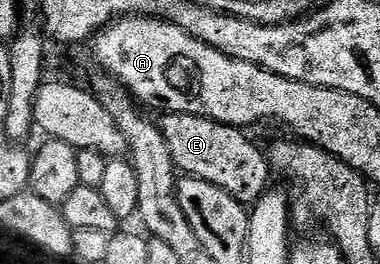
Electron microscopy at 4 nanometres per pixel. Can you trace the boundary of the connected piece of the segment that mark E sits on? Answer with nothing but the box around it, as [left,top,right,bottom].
[158,115,270,205]

